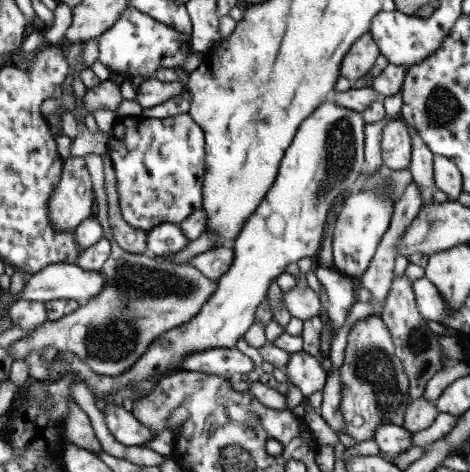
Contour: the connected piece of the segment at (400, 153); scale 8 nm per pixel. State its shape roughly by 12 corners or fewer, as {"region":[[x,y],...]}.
{"region":[[400,118],[381,132],[382,164],[408,168],[408,127]]}

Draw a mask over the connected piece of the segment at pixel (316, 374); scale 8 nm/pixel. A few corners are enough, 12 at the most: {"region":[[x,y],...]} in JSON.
{"region":[[302,350],[288,354],[283,371],[305,397],[322,389],[319,359]]}

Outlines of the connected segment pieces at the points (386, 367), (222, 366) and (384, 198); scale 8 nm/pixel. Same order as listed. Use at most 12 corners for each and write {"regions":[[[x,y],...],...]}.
{"regions":[[[381,317],[346,336],[343,433],[403,426],[408,378]],[[234,346],[190,352],[184,371],[233,374],[254,370]],[[352,192],[332,238],[332,268],[358,280],[392,215],[392,194]]]}

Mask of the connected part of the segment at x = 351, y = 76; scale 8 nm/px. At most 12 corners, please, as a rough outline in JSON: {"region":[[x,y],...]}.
{"region":[[367,32],[345,53],[338,73],[356,84],[379,55]]}

